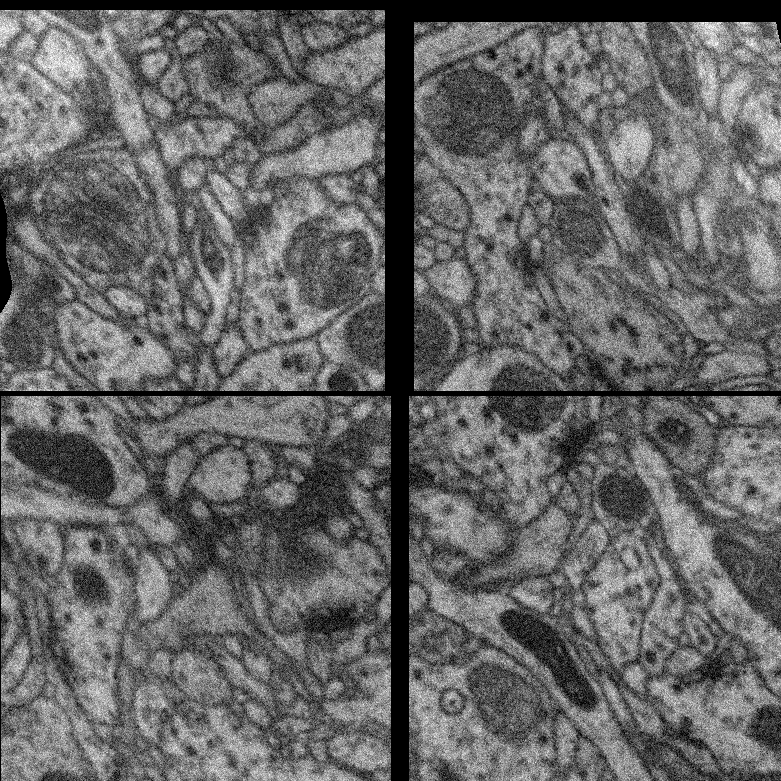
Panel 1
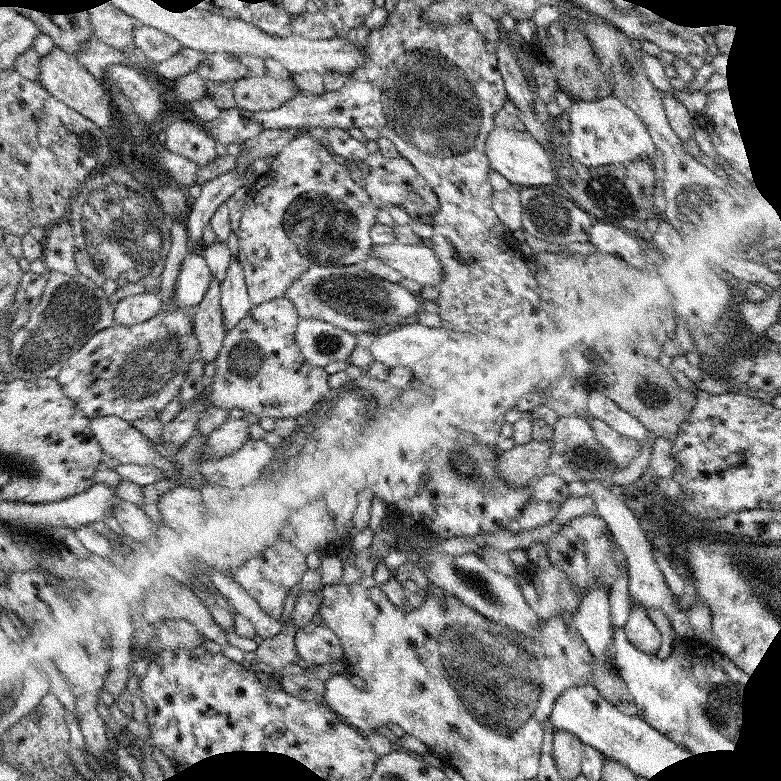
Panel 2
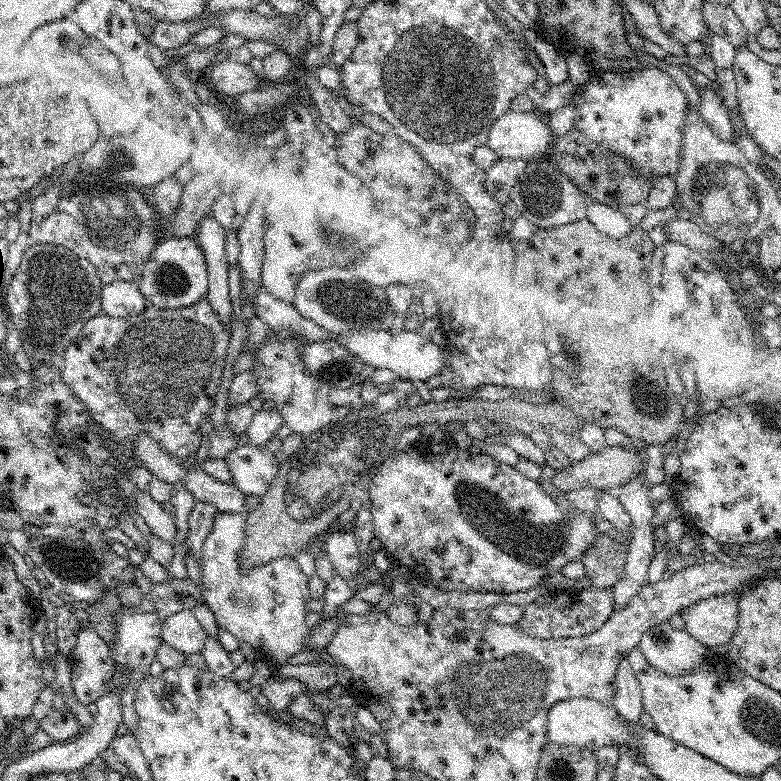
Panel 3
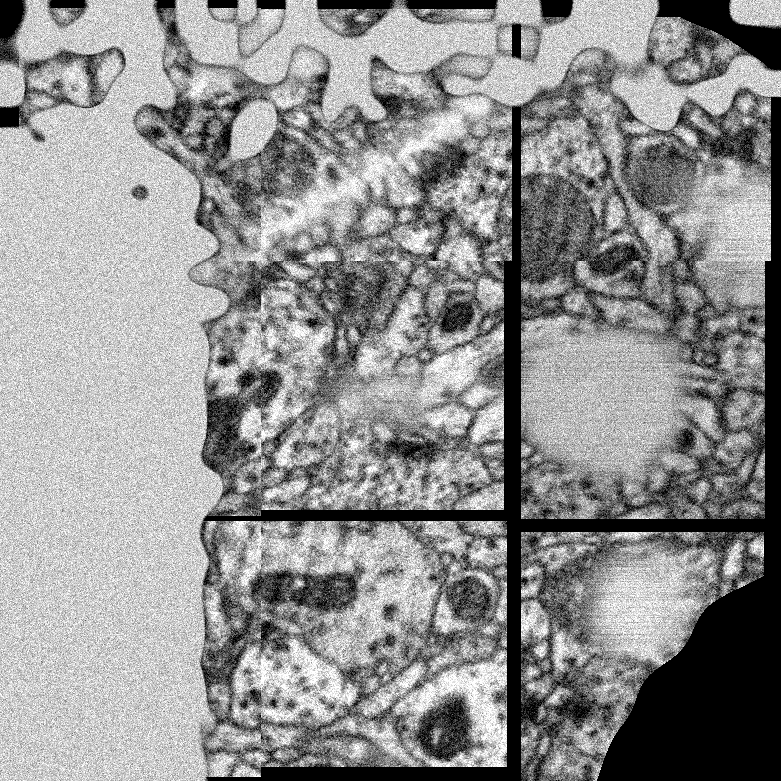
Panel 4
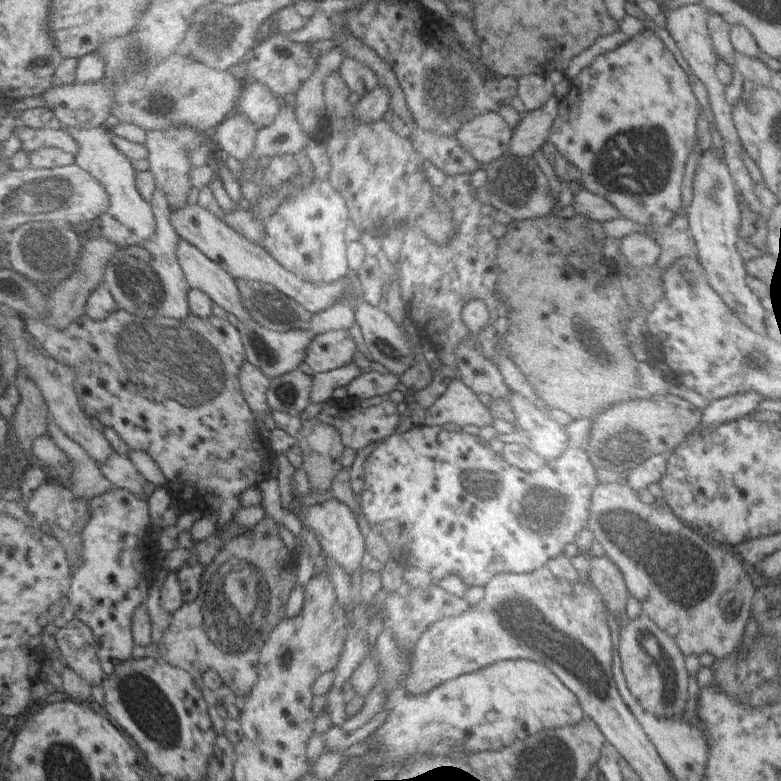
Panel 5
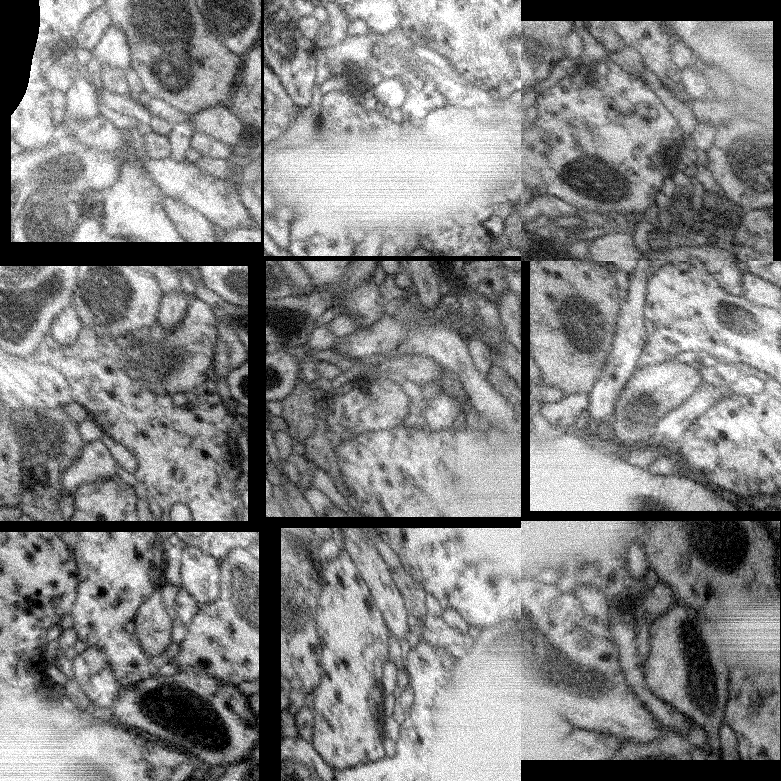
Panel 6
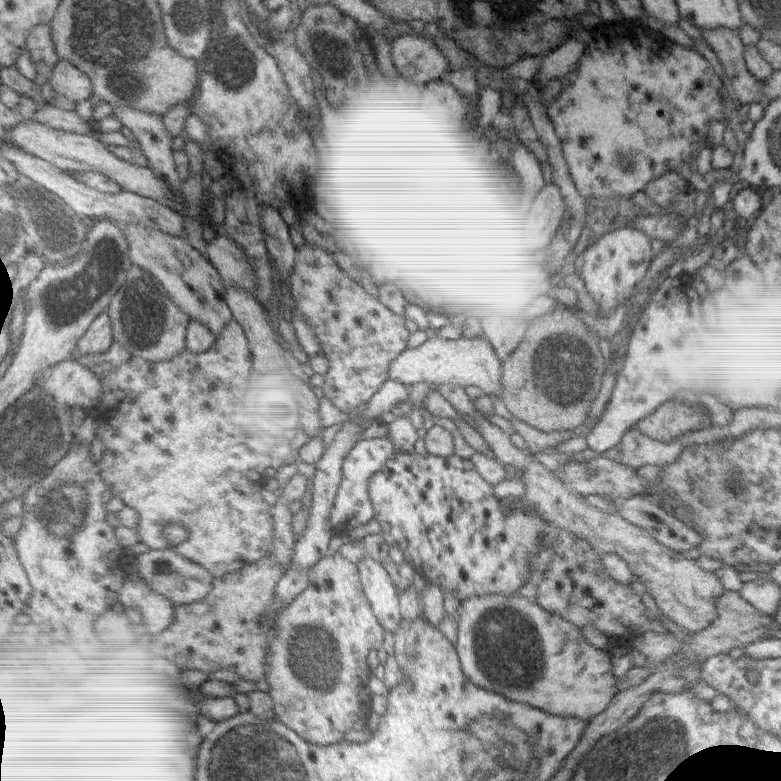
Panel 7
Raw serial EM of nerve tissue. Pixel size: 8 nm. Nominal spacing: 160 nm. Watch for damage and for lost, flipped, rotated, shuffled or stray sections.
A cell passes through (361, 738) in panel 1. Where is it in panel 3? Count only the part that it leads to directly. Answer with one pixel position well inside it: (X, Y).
(467, 701)

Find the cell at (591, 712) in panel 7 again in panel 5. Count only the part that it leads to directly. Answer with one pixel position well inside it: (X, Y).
(568, 630)

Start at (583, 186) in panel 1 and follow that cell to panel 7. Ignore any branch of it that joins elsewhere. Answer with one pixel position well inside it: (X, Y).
(438, 102)

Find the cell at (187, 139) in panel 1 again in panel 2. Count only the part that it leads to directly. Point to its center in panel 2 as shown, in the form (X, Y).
(432, 94)

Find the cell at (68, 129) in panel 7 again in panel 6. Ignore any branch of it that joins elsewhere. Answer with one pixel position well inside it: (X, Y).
(128, 106)

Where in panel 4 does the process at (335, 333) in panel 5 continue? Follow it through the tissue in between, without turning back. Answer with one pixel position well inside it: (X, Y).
(446, 377)

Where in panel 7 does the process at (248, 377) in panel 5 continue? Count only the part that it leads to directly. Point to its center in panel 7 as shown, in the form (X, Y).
(268, 355)

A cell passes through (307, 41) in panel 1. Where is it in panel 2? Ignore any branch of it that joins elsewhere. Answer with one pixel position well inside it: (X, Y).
(312, 26)

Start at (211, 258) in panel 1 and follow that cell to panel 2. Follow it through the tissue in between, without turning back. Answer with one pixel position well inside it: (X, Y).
(219, 257)

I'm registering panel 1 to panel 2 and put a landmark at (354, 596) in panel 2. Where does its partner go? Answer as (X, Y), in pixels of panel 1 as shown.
(364, 648)

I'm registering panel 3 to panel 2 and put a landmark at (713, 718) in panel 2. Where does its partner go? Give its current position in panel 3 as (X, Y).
(740, 724)

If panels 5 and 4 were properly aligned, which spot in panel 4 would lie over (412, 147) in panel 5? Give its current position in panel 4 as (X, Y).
(574, 539)

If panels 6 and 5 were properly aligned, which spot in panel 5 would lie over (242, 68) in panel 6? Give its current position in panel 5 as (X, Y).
(222, 91)

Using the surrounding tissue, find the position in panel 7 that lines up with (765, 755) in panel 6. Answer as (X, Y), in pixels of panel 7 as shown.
(759, 720)

